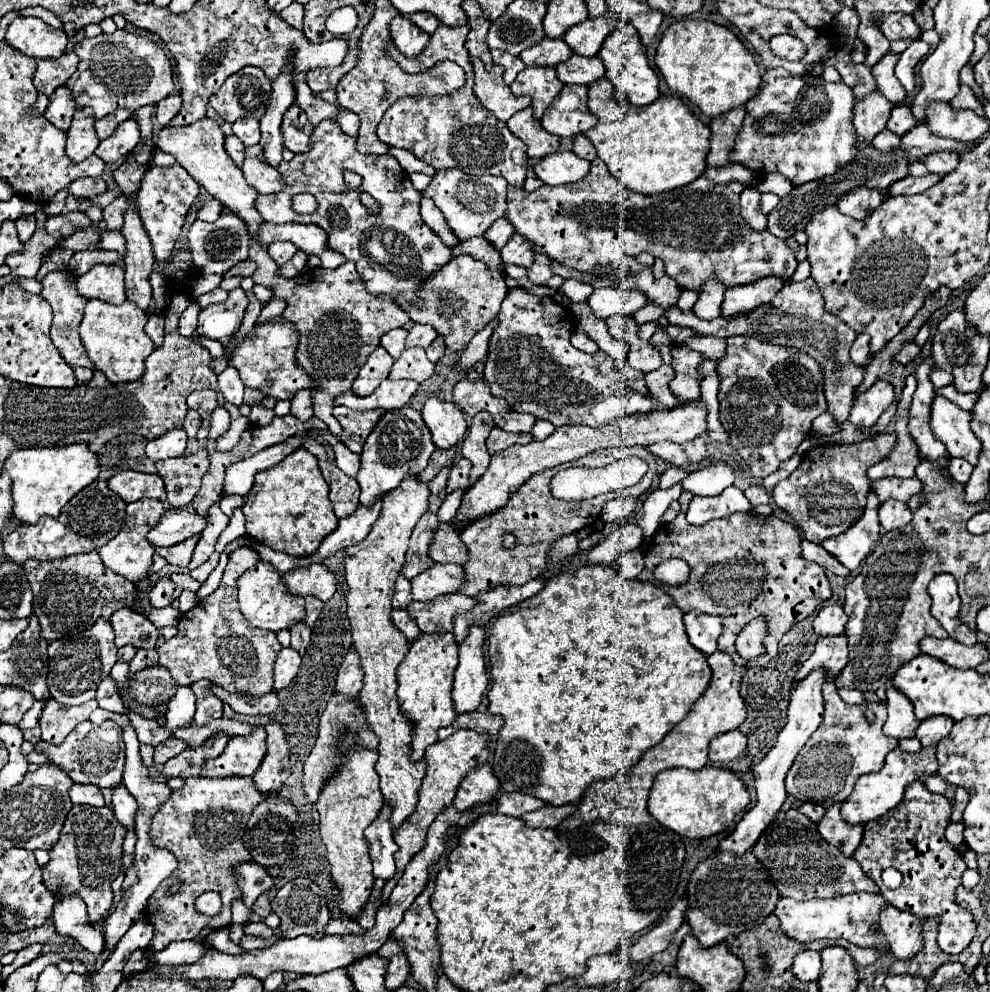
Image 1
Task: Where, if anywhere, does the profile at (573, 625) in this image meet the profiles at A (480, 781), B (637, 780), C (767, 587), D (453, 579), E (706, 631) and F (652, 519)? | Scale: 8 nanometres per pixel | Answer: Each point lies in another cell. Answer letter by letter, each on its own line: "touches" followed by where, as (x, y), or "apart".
A: touches (495, 775)
B: touches (659, 741)
C: touches (673, 600)
D: apart
E: touches (688, 640)
F: apart

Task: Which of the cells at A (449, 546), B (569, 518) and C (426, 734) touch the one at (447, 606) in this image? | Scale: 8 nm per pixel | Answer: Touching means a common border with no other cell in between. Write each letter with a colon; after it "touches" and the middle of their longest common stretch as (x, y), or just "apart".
A: apart
B: touches (465, 595)
C: touches (436, 633)

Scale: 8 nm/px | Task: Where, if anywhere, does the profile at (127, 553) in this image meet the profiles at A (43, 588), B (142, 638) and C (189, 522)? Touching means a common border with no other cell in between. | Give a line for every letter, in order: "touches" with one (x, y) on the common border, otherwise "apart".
A: touches (112, 569)
B: apart
C: touches (152, 528)

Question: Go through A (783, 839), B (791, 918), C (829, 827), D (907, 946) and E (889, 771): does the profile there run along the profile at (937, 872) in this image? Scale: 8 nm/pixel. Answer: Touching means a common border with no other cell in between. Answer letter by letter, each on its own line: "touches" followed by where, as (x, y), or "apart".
A: touches (866, 874)
B: touches (884, 898)
C: touches (860, 840)
D: touches (906, 911)
E: touches (903, 794)

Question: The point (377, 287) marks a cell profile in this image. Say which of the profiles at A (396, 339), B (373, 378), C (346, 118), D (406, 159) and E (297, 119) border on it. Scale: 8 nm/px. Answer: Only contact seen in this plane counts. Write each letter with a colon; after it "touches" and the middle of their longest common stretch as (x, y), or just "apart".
A: apart
B: apart
C: touches (344, 132)
D: touches (399, 162)
E: touches (309, 143)

